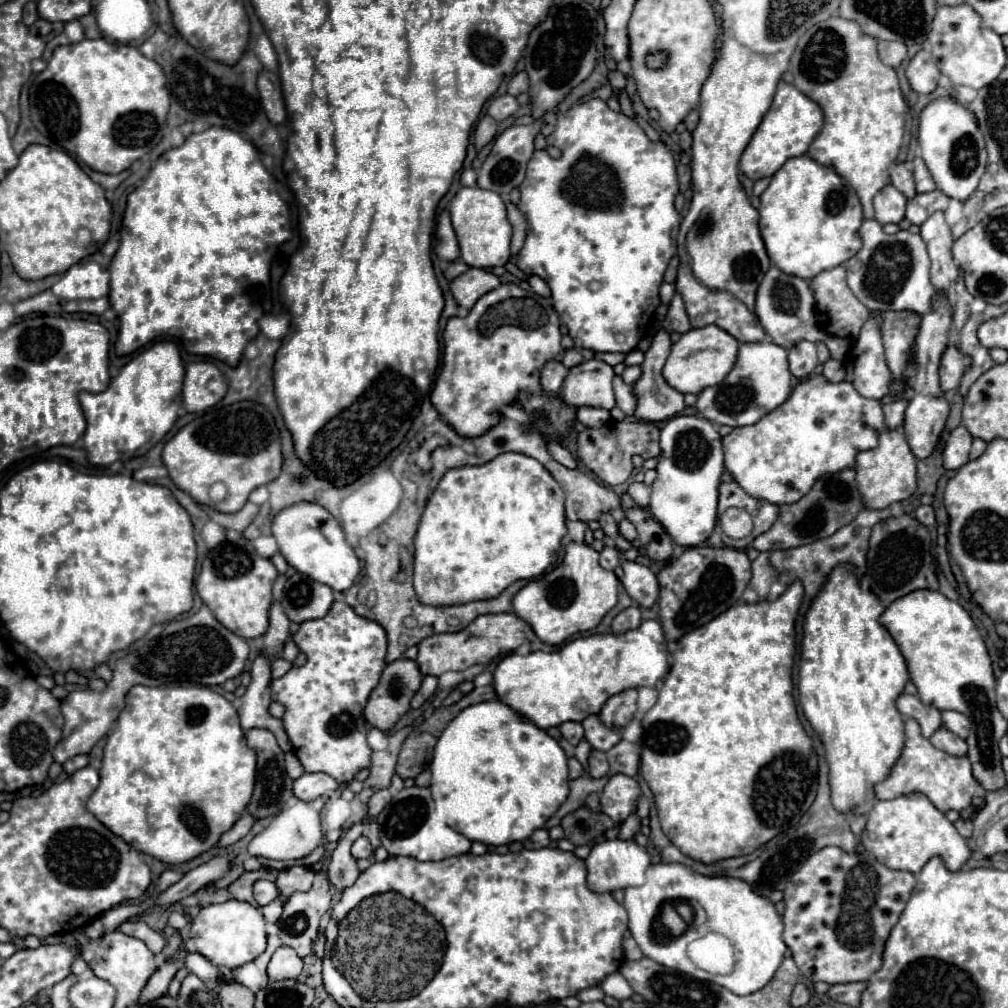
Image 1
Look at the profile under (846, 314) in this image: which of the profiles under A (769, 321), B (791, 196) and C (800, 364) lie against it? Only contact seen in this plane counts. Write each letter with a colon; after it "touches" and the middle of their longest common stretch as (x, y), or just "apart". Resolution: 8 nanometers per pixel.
A: touches (817, 320)
B: touches (825, 270)
C: apart

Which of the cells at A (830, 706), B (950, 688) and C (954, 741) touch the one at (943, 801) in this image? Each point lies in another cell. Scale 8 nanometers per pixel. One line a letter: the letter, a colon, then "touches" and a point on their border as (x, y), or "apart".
A: touches (894, 763)
B: touches (972, 774)
C: touches (944, 750)

